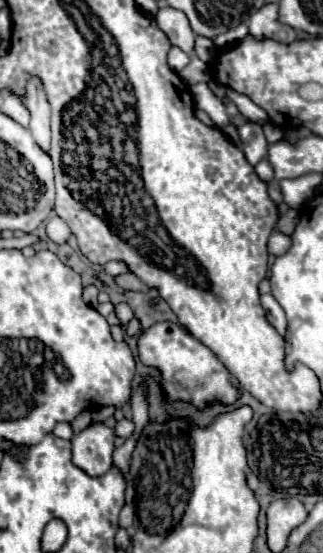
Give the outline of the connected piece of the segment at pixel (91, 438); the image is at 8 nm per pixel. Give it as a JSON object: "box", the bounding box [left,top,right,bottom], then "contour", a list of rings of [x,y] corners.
{"box":[72,423,114,477],"contour":[[[90,423],[72,437],[72,463],[92,477],[112,467],[114,431],[104,423]]]}

